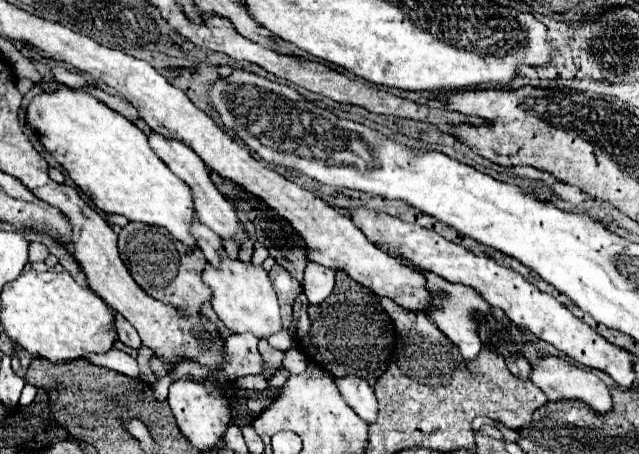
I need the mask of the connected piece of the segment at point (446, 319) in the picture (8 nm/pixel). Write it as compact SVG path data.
M406 263L408 267L420 271L424 277L426 277L426 289L430 291L432 295L432 301L430 301L430 307L428 307L428 317L440 327L440 331L444 335L448 335L448 339L452 343L456 343L456 347L462 351L464 359L466 361L472 361L478 351L482 349L482 343L480 343L480 337L478 337L478 323L474 321L474 313L476 311L492 311L492 307L482 299L482 295L478 291L474 291L472 287L464 287L460 283L450 283L438 275L432 275L432 273L424 273L422 269L418 269L416 265L412 263Z

